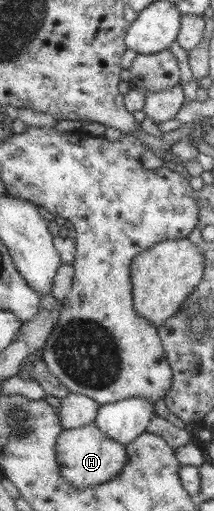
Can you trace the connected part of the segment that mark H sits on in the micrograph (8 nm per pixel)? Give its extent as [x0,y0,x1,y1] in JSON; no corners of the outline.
[56,423,127,487]

